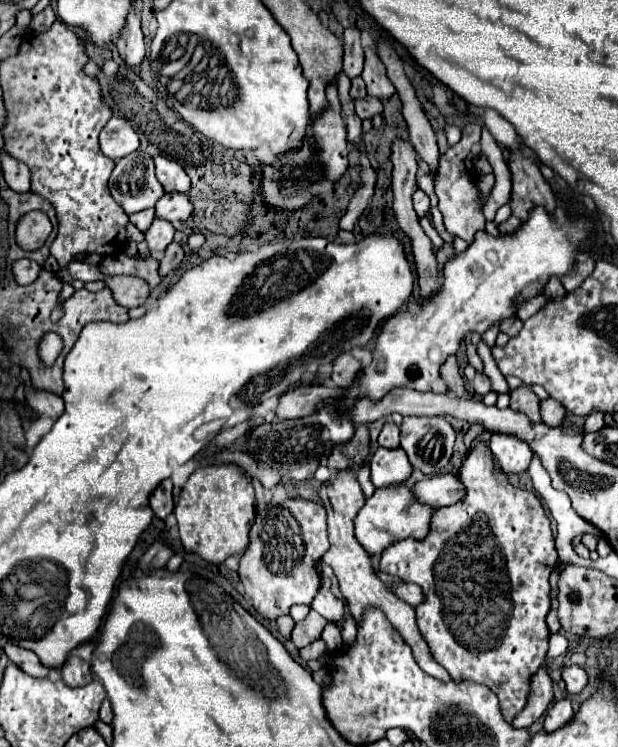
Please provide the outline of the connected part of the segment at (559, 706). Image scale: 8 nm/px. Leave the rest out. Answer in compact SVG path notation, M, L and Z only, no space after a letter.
M560 699L548 709L548 713L544 717L544 729L546 731L560 729L562 725L566 725L566 721L570 721L572 715L574 715L574 709L570 705L570 699Z

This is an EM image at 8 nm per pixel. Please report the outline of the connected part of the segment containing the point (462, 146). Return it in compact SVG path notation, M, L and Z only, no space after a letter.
M466 125L462 129L462 139L452 145L442 157L438 167L436 183L436 195L440 201L440 213L444 215L444 225L448 233L454 237L464 239L466 243L474 241L474 235L478 231L484 231L484 215L478 209L478 191L476 191L476 169L474 169L474 157L476 157L476 143L480 141L480 125Z

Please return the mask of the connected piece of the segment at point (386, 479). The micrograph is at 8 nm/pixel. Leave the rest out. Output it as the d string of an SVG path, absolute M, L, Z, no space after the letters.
M378 447L370 457L372 467L372 483L374 487L386 487L392 483L402 483L410 477L412 467L406 453L398 449Z

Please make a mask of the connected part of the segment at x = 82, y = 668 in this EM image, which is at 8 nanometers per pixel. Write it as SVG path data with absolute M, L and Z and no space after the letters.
M70 655L64 665L62 665L62 677L64 677L64 683L68 687L84 687L92 681L92 673L90 673L90 665L86 661L82 661L80 657L76 655Z

